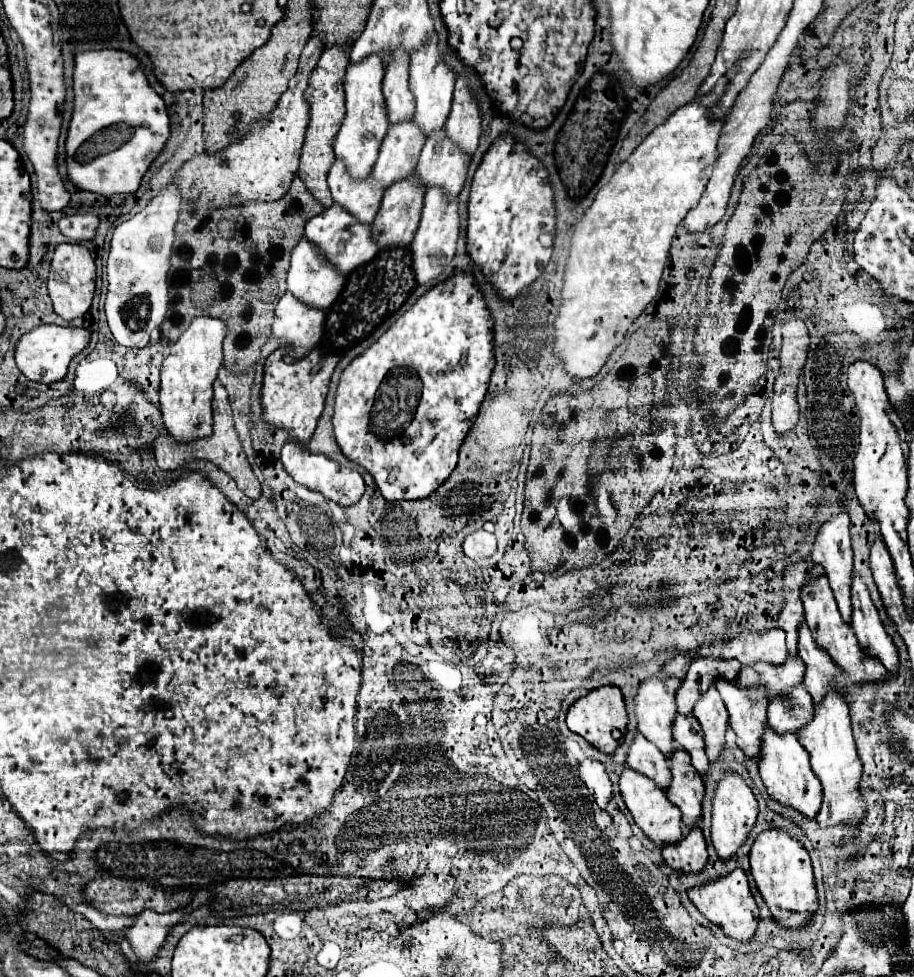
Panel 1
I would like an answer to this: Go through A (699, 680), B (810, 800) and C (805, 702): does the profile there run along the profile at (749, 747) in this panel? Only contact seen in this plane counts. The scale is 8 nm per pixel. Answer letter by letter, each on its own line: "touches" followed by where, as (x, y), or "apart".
A: touches (723, 677)
B: touches (760, 740)
C: touches (766, 710)

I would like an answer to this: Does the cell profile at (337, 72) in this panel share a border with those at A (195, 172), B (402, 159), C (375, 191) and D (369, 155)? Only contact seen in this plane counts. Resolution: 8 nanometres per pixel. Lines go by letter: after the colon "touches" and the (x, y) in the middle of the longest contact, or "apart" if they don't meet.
A: touches (309, 108)
B: apart
C: touches (327, 183)
D: touches (344, 114)

